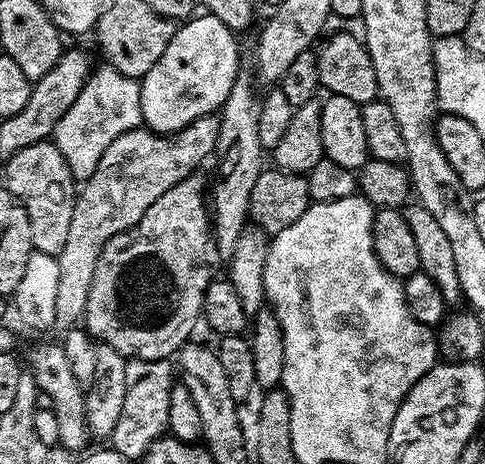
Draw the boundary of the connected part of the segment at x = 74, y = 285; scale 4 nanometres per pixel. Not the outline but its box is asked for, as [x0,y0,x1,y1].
[55,113,219,330]

